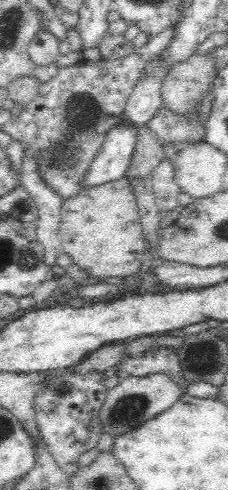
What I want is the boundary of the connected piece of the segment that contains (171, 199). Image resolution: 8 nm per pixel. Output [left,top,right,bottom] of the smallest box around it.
[151,159,182,212]

